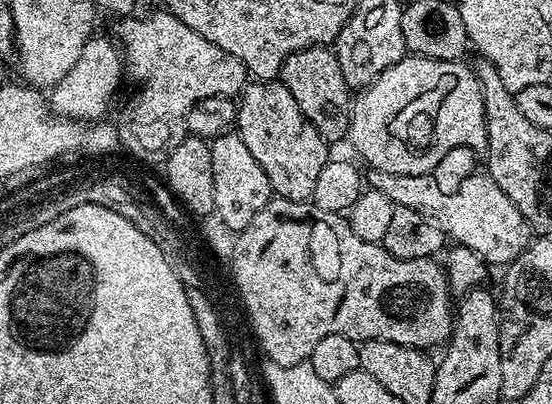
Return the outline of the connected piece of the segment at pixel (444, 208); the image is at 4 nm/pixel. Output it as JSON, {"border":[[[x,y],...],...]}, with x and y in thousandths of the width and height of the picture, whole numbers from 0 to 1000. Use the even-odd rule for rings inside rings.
{"border":[[[665,421],[659,433],[668,470],[696,478],[716,512],[768,522],[828,609],[862,624],[882,653],[922,656],[964,599],[964,564],[942,517],[928,507],[928,488],[891,448],[886,428],[851,433],[824,473],[799,473],[784,431],[741,433]]]}

